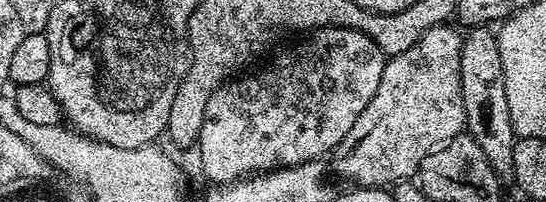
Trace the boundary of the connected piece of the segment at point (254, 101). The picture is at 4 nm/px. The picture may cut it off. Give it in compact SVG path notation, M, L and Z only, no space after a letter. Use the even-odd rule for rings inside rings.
M324 26L303 38L306 39L295 50L280 55L259 74L247 73L235 77L212 92L196 143L207 183L238 182L242 178L264 174L283 166L299 166L325 159L325 154L327 157L338 147L340 140L348 136L360 112L368 108L368 100L376 96L387 55L380 52L380 48L367 34L343 26Z

